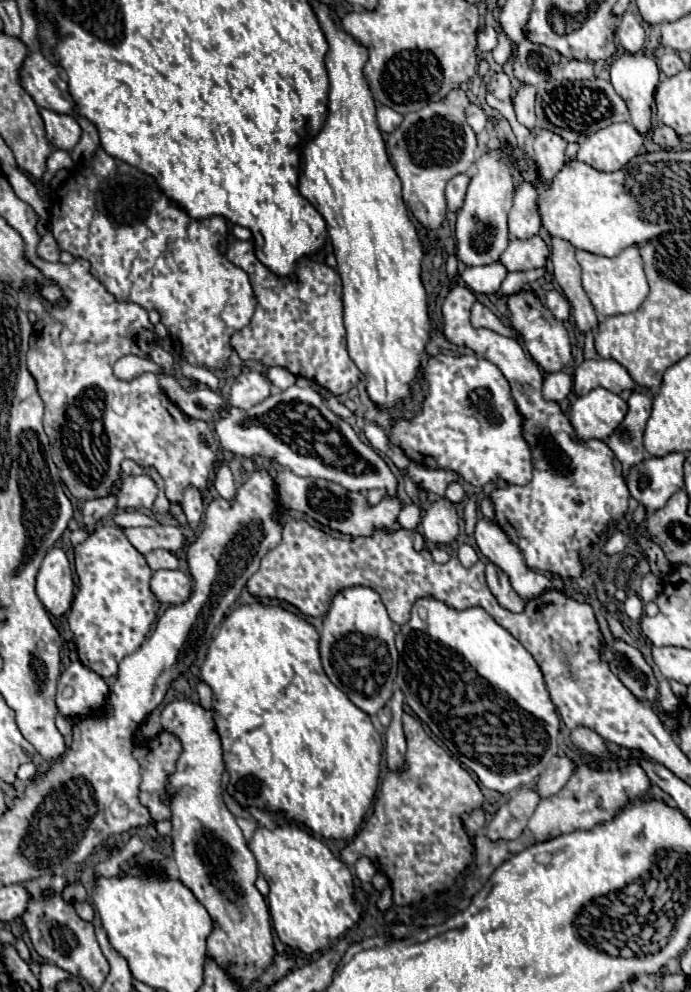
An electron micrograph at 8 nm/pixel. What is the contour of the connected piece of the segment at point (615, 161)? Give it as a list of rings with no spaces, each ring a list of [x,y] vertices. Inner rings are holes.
[[[614,124],[590,134],[580,144],[578,160],[596,170],[614,172],[642,150],[642,140],[642,134],[632,124]]]

